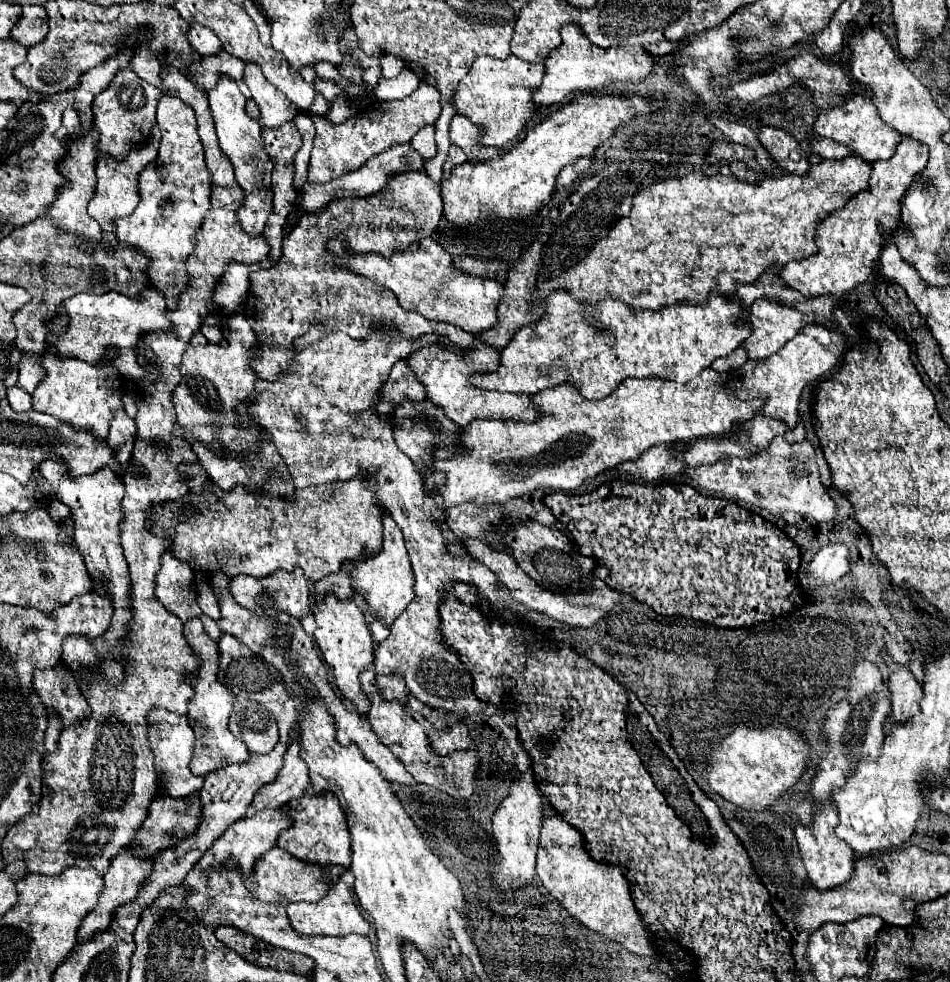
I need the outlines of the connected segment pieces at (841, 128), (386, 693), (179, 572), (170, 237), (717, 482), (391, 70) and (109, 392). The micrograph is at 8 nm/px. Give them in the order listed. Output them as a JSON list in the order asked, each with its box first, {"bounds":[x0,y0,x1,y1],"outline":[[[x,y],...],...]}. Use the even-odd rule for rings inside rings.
[{"bounds":[815,93,901,163],"outline":[[[859,93],[859,95],[851,97],[841,107],[821,109],[817,113],[817,119],[815,119],[815,131],[821,137],[829,137],[829,139],[833,139],[837,143],[843,143],[843,145],[851,147],[853,151],[857,151],[869,163],[875,163],[875,161],[881,161],[881,159],[889,159],[895,153],[897,145],[901,143],[901,135],[895,129],[891,129],[879,117],[869,93]]]},{"bounds":[375,673,409,707],"outline":[[[399,673],[375,675],[375,687],[379,689],[385,701],[399,701],[403,707],[409,701],[409,689],[405,687],[405,679]]]},{"bounds":[155,553,223,641],"outline":[[[165,553],[161,557],[161,567],[157,571],[155,585],[155,597],[169,613],[179,617],[183,623],[189,619],[201,619],[205,633],[213,641],[219,641],[223,637],[223,631],[219,629],[217,621],[207,617],[197,605],[195,577],[187,563],[179,561],[177,557],[171,557],[171,553]]]},{"bounds":[115,95,211,309],"outline":[[[163,95],[157,107],[157,125],[161,129],[161,147],[157,161],[153,161],[139,177],[141,201],[131,217],[115,221],[115,235],[119,241],[137,247],[151,261],[151,281],[165,281],[171,293],[167,295],[169,309],[177,307],[177,293],[187,285],[185,259],[195,247],[195,233],[201,229],[203,217],[209,213],[211,175],[203,161],[203,147],[195,129],[195,113],[177,97]]]},{"bounds":[683,437,837,521],"outline":[[[775,437],[767,449],[761,449],[749,457],[723,455],[717,463],[685,467],[683,473],[693,479],[701,491],[719,497],[737,497],[745,501],[745,507],[767,509],[767,513],[781,517],[783,513],[813,517],[815,521],[831,521],[837,513],[833,499],[827,495],[819,481],[819,467],[815,451],[809,441],[787,443],[783,437]]]},{"bounds":[381,55,405,79],"outline":[[[383,55],[381,57],[381,67],[383,67],[383,77],[385,79],[395,77],[403,69],[403,65],[405,63],[399,57],[395,57],[395,55]]]},{"bounds":[33,351,123,437],"outline":[[[51,351],[43,355],[43,369],[47,377],[33,393],[33,409],[71,421],[75,427],[91,427],[97,437],[107,437],[109,421],[115,411],[123,409],[123,379],[111,365],[87,365],[85,361],[59,361]]]}]

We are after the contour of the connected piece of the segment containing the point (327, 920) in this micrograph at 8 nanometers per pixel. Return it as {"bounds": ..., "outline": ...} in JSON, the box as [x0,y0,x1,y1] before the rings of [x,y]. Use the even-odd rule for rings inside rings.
{"bounds":[287,881,369,937],"outline":[[[337,881],[329,889],[329,893],[317,903],[291,903],[291,905],[287,905],[287,919],[289,919],[291,927],[301,937],[315,937],[315,935],[343,937],[343,935],[349,935],[349,933],[359,933],[359,935],[369,933],[369,923],[363,919],[359,907],[353,901],[351,887],[345,881]]]}

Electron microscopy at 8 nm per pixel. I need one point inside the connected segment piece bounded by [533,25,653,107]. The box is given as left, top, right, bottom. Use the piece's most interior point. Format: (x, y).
(577, 66)

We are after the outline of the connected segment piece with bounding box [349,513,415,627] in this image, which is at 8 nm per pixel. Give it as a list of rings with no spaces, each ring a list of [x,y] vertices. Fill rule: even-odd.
[[[387,513],[383,517],[383,549],[377,553],[373,559],[363,559],[363,561],[353,561],[349,567],[349,577],[351,577],[351,587],[355,595],[361,595],[369,607],[369,611],[383,621],[387,627],[395,617],[409,605],[413,593],[411,585],[415,583],[411,577],[411,561],[407,557],[407,549],[403,545],[403,533],[399,533],[399,527]]]

